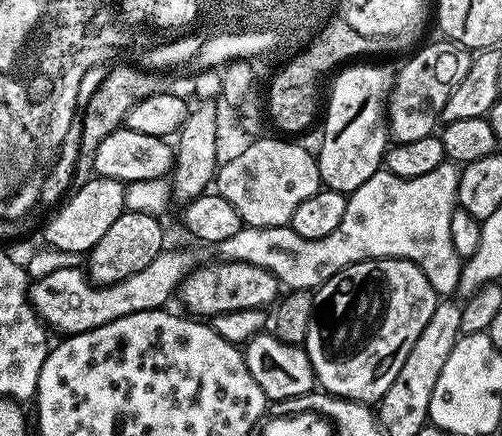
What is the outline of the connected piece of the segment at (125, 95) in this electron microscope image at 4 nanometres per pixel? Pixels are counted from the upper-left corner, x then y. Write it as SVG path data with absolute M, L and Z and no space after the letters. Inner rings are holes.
M114 64L103 83L98 85L98 90L92 95L89 102L83 105L80 119L83 121L83 137L81 147L86 154L93 154L116 129L125 124L125 117L134 109L139 102L160 93L177 93L177 81L173 75L166 75L161 71L146 71L144 68L132 69L129 65ZM85 111L85 112L84 112Z

